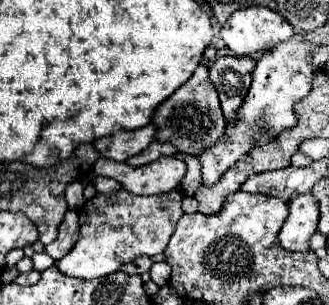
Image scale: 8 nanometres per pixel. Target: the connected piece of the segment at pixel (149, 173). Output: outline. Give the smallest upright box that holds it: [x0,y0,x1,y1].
[93,155,187,195]

